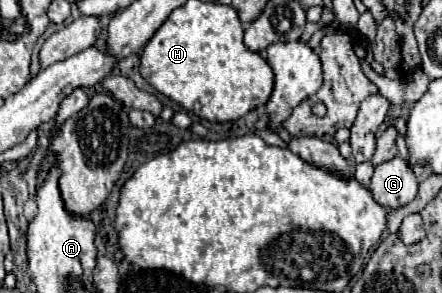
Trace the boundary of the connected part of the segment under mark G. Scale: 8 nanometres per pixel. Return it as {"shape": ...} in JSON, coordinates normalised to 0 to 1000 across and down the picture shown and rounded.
{"shape":[[[898,529],[848,570],[839,604],[839,659],[853,693],[880,713],[898,713],[943,666],[943,604],[930,570]]]}

